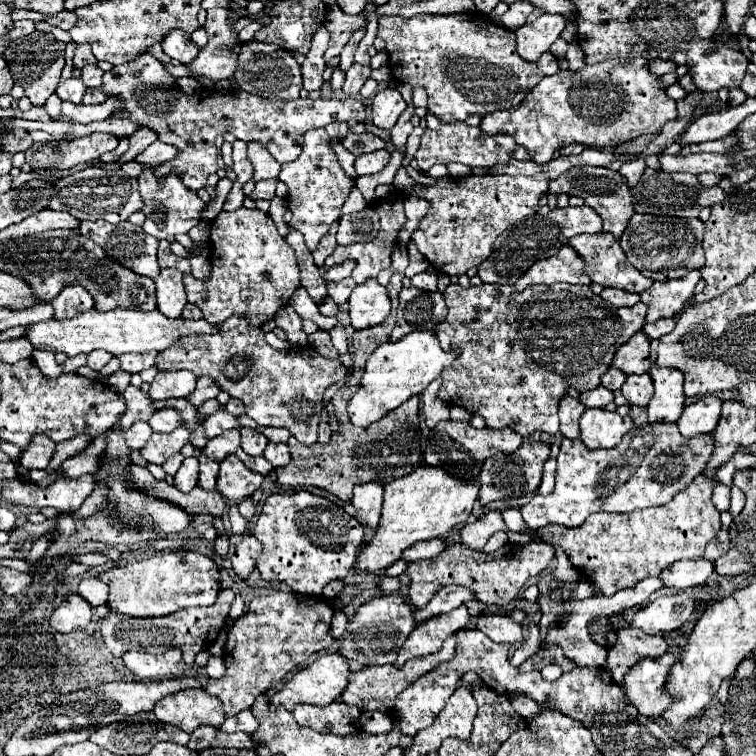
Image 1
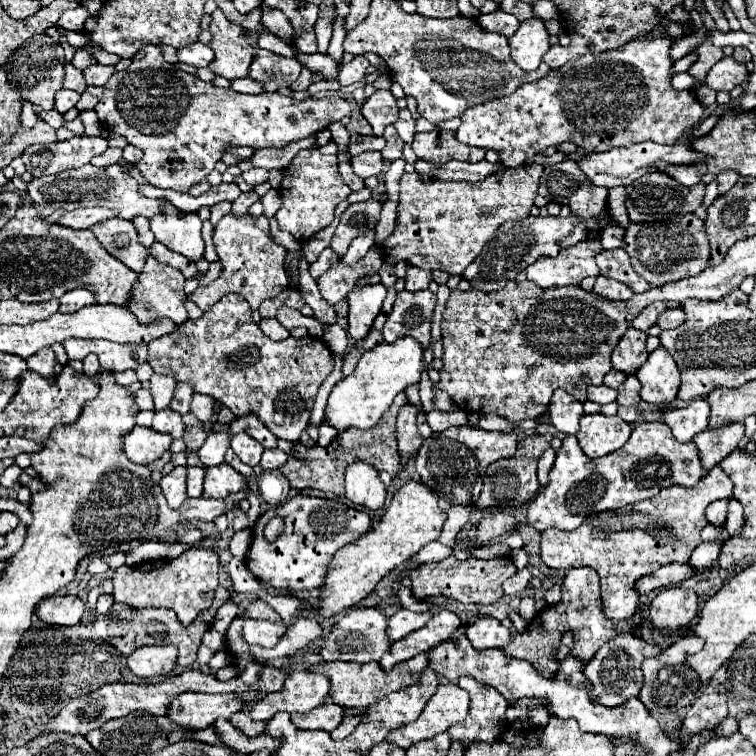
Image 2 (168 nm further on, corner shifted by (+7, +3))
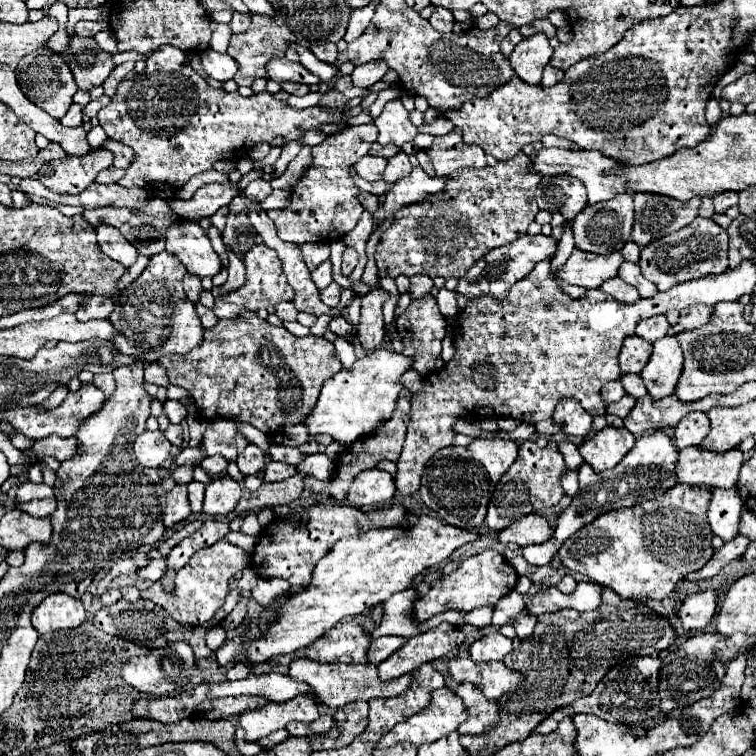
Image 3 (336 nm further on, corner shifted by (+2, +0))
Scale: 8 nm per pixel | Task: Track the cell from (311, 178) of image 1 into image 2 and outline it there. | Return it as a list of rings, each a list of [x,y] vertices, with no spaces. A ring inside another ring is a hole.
[[[328,142],[326,146],[300,150],[290,166],[282,170],[280,194],[282,194],[282,208],[276,212],[276,220],[280,230],[290,232],[298,242],[306,242],[318,230],[326,228],[334,220],[334,208],[338,202],[346,200],[352,190],[346,186],[338,172],[338,158],[336,158],[336,144]]]

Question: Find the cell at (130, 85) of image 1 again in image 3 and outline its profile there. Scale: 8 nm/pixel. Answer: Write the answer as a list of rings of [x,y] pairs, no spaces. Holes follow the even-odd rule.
[[[165,45],[163,49],[157,49],[149,55],[145,73],[135,75],[133,79],[121,81],[115,97],[111,99],[111,105],[103,107],[97,119],[109,139],[121,141],[135,151],[135,159],[127,167],[125,171],[127,175],[119,181],[119,185],[127,189],[131,187],[151,189],[163,183],[173,189],[181,189],[193,175],[211,169],[213,163],[221,159],[237,161],[243,155],[247,155],[255,143],[261,143],[261,141],[269,143],[277,135],[283,135],[285,141],[299,141],[303,131],[317,129],[323,123],[337,123],[341,119],[341,113],[327,113],[321,107],[309,107],[309,109],[297,111],[293,107],[287,107],[283,101],[277,101],[267,91],[257,93],[253,97],[241,97],[237,91],[227,93],[225,89],[213,89],[201,75],[197,75],[191,69],[187,53],[171,45]]]

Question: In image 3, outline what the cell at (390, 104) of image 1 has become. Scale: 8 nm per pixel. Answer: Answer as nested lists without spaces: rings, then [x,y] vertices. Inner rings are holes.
[[[393,99],[385,105],[383,113],[375,119],[375,125],[379,129],[379,139],[377,143],[381,145],[403,145],[407,141],[413,141],[419,129],[409,121],[409,113],[403,107],[399,99]]]

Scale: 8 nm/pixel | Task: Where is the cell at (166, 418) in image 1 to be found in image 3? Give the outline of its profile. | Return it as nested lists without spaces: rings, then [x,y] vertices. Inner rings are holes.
[[[169,425],[167,431],[165,431],[165,437],[169,439],[171,445],[181,447],[183,445],[183,429],[181,429],[181,425]]]

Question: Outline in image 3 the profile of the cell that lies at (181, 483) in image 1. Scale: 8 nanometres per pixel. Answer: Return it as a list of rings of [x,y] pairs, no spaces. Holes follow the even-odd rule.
[[[175,485],[167,493],[163,525],[165,525],[165,529],[171,529],[177,523],[185,521],[189,515],[191,515],[191,507],[187,505],[187,487],[185,485]]]

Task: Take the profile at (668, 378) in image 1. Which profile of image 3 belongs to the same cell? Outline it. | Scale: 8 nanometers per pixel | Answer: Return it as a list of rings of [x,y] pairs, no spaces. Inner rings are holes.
[[[665,335],[653,343],[653,353],[649,363],[641,371],[641,377],[647,385],[647,391],[655,399],[673,395],[675,385],[683,371],[683,353],[675,337]]]

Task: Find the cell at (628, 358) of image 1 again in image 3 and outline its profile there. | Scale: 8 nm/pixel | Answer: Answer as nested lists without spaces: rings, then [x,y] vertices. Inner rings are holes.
[[[631,335],[623,341],[623,347],[621,347],[621,353],[619,353],[619,367],[621,367],[621,373],[641,373],[643,367],[647,365],[649,357],[651,357],[651,343],[637,337],[637,335]]]

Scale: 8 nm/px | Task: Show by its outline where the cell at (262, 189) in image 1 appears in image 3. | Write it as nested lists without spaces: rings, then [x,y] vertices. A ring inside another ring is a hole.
[[[235,197],[229,205],[229,217],[227,217],[227,225],[221,231],[223,237],[223,245],[227,249],[231,249],[239,259],[243,259],[243,253],[253,249],[255,245],[255,229],[247,219],[247,205],[251,201],[247,201],[247,197]]]

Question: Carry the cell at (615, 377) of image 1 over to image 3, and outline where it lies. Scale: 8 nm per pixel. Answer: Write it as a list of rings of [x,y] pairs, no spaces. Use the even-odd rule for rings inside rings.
[[[621,375],[621,381],[623,381],[627,395],[631,395],[635,399],[641,399],[647,395],[647,387],[645,387],[641,375]]]

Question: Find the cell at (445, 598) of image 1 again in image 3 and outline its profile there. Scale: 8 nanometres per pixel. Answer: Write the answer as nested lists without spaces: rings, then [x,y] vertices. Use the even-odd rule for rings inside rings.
[[[381,637],[377,641],[373,641],[373,645],[369,645],[367,651],[367,665],[379,665],[381,661],[385,661],[391,653],[395,653],[397,649],[401,649],[405,645],[403,637]]]

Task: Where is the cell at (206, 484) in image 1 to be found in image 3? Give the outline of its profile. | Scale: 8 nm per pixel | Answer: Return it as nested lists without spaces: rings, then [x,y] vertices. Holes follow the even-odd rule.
[[[189,483],[189,503],[191,503],[191,513],[201,513],[203,507],[203,493],[205,493],[205,485],[203,483]]]

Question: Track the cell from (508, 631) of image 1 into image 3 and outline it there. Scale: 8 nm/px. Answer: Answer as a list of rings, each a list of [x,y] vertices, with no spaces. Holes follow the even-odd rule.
[[[499,631],[477,639],[471,649],[469,655],[473,661],[479,663],[487,663],[487,661],[503,661],[503,657],[511,651],[511,639],[503,637]]]

